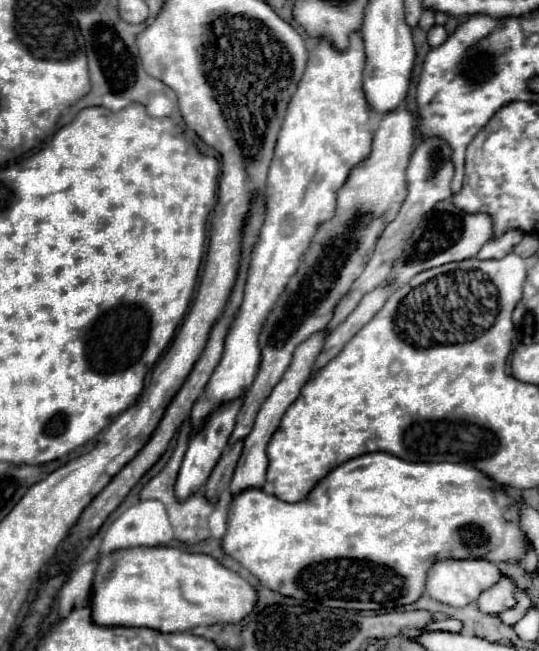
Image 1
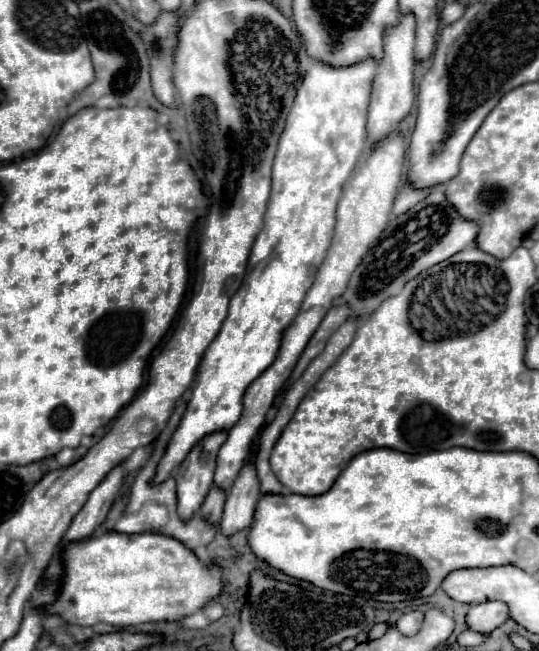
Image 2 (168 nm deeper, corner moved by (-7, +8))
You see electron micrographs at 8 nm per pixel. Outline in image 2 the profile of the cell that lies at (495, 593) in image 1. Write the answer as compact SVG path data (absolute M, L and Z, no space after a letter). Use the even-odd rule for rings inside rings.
M486 601L482 605L472 605L466 613L466 625L476 633L492 633L508 619L508 607L500 601Z

